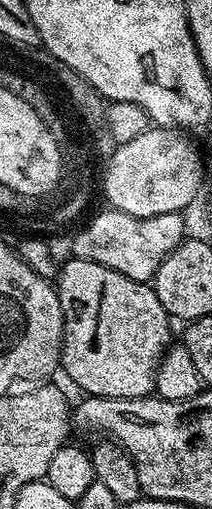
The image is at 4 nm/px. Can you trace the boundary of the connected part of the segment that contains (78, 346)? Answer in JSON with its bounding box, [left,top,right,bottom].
[57,257,173,399]

